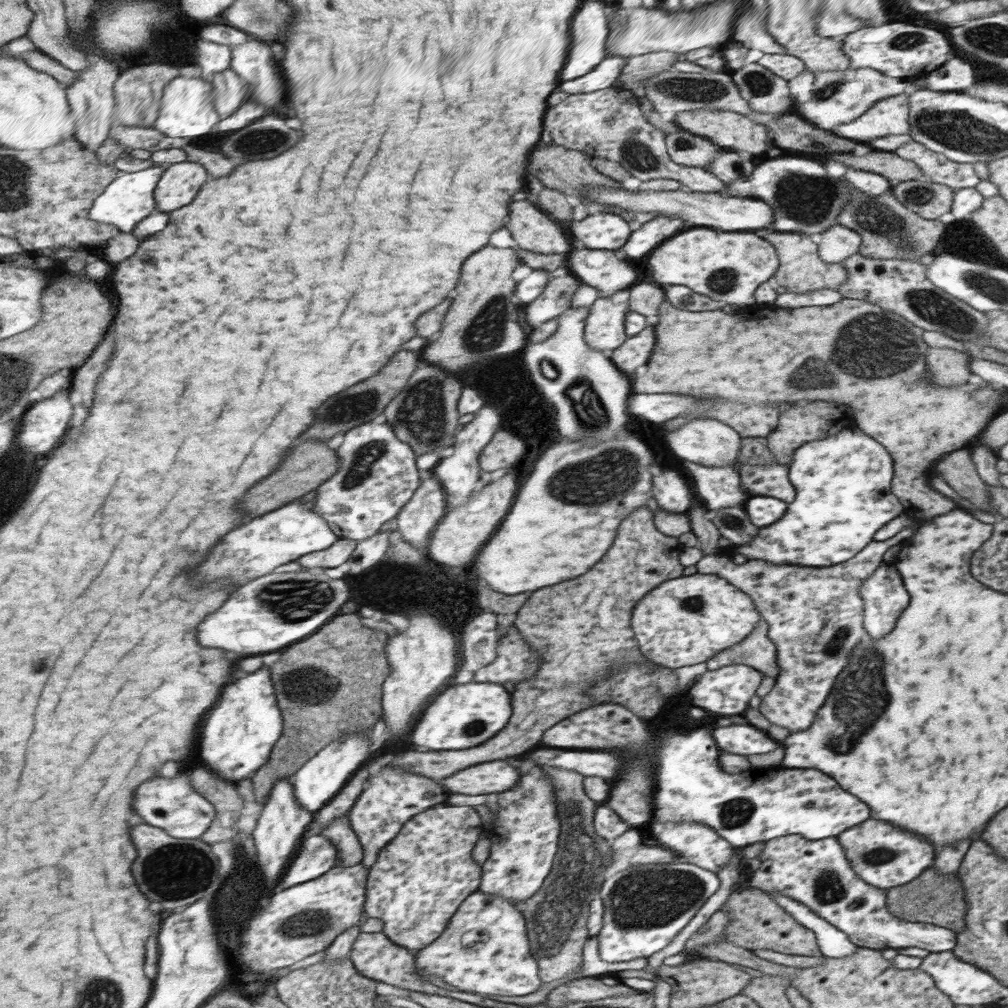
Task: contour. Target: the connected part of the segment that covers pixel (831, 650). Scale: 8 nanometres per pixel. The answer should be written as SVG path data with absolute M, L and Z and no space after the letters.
M913 520L911 526L888 540L873 540L849 561L839 565L775 565L763 559L746 559L742 564L734 564L731 557L723 554L703 555L695 564L697 573L716 574L750 595L761 620L767 623L767 634L777 650L779 667L774 685L760 698L758 706L769 724L787 728L789 732L801 732L815 720L817 710L833 688L835 677L847 666L851 650L866 634L861 614L863 599L859 598L857 588L883 562L886 550L903 543L913 530L917 530L915 526L919 526L919 520Z

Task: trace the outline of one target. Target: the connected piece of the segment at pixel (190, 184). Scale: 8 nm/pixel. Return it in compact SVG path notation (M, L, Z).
M187 160L169 165L155 191L157 210L171 213L191 204L207 180L207 170L199 162Z

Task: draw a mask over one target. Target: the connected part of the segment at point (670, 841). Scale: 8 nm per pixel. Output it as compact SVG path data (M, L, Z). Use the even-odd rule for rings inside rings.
M659 822L651 826L651 834L655 836L655 840L659 842L661 848L671 850L675 856L679 854L679 858L683 863L691 863L692 865L703 867L705 870L717 874L726 865L733 848L730 843L724 841L715 830L711 830L709 826L701 826L701 824L691 824L691 822Z

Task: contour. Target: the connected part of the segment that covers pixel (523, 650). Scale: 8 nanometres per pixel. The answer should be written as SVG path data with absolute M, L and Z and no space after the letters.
M511 628L507 636L497 640L495 658L487 666L475 670L472 680L500 685L505 685L506 682L515 684L517 681L525 681L529 679L525 676L535 676L533 670L539 668L539 664L531 664L531 662L535 662L531 648L527 648L519 632Z

